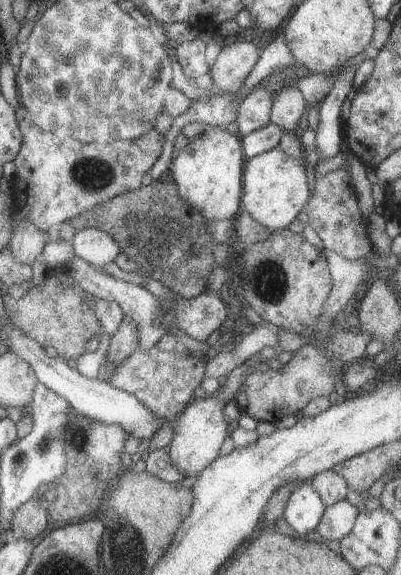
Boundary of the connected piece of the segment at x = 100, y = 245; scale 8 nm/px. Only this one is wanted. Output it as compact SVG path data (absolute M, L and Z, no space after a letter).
M92 227L75 231L70 241L75 256L97 268L113 262L121 251L109 234Z

